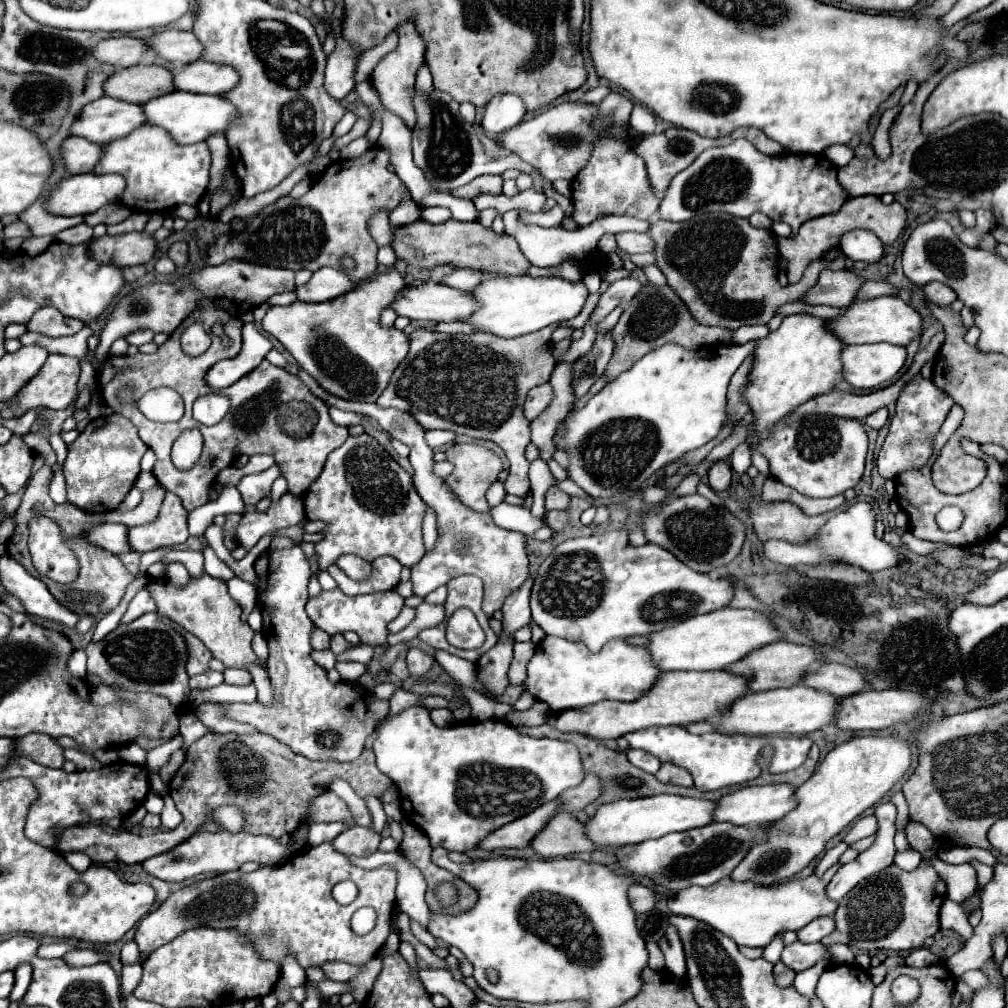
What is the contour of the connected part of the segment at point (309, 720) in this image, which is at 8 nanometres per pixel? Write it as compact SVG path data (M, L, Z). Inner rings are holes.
M295 544L285 550L265 552L255 562L255 572L259 576L259 600L263 602L263 636L269 644L267 672L273 688L273 704L265 706L259 700L251 704L221 704L225 716L251 724L309 760L357 760L367 736L389 714L389 700L377 700L351 682L341 680L333 684L327 672L313 662L311 632L315 624L305 612L311 564L301 546ZM359 698L361 704L355 704Z

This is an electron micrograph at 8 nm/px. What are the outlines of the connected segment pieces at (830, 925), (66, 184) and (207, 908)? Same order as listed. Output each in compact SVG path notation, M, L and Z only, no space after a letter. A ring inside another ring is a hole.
M819 918L815 922L809 922L807 926L803 926L799 932L797 932L797 940L799 942L819 942L821 938L825 938L827 934L831 934L835 928L835 920L833 918Z
M77 174L61 180L45 208L59 216L91 214L119 202L123 190L125 180L119 174Z
M325 842L275 868L265 866L249 874L235 870L173 892L155 912L139 922L135 942L141 952L153 952L187 928L237 928L259 938L257 948L261 956L277 964L283 964L287 950L291 950L303 968L323 966L331 960L359 966L376 956L389 936L395 886L397 872L393 872L391 866L379 866L375 870L355 868L347 864L343 854L335 852L331 842ZM343 880L351 880L359 888L357 898L347 906L337 904L331 896L331 888ZM363 906L371 906L377 912L377 926L367 936L357 936L349 920L353 912Z

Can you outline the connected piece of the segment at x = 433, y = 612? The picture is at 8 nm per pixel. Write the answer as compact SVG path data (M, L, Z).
M417 606L417 616L415 620L403 628L401 632L397 634L391 634L389 636L389 644L401 644L401 642L411 642L421 630L425 628L431 628L435 622L441 622L445 616L445 608L443 606Z

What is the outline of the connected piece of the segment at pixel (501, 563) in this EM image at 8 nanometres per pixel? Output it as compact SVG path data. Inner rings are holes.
M299 370L297 376L317 398L325 400L329 406L335 406L335 408L347 410L347 412L357 412L357 414L363 414L363 416L379 422L379 426L385 432L389 432L391 438L397 438L411 448L409 462L415 470L413 484L415 484L419 496L423 498L423 502L429 504L437 512L437 532L439 532L439 538L437 538L433 550L427 552L415 566L411 566L413 592L419 594L421 598L425 598L429 592L447 584L451 578L457 578L461 574L473 574L483 580L483 586L485 586L483 612L487 614L487 618L493 618L493 612L501 610L505 596L509 596L515 588L519 588L527 580L527 576L531 576L527 570L529 560L527 560L527 552L525 552L525 534L503 530L493 524L489 514L473 512L471 508L459 504L457 496L453 496L453 492L447 488L445 480L437 478L433 474L433 462L435 462L433 450L425 442L423 426L411 414L395 410L395 408L381 408L377 404L363 404L363 402L333 396L331 392L321 388L321 384L313 376L309 376L305 370Z

